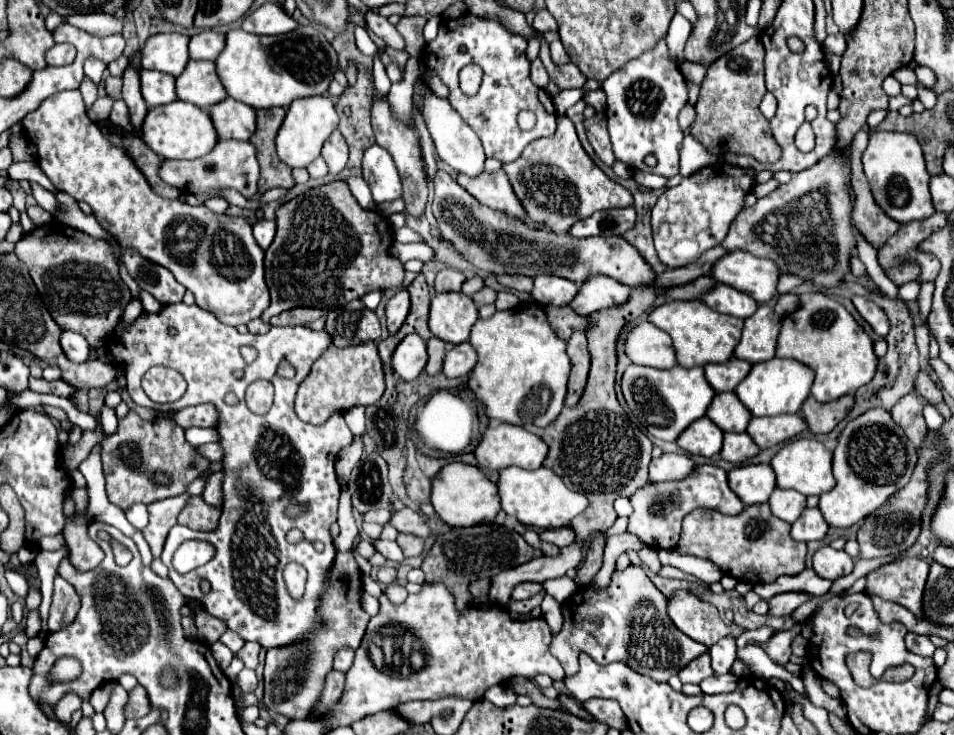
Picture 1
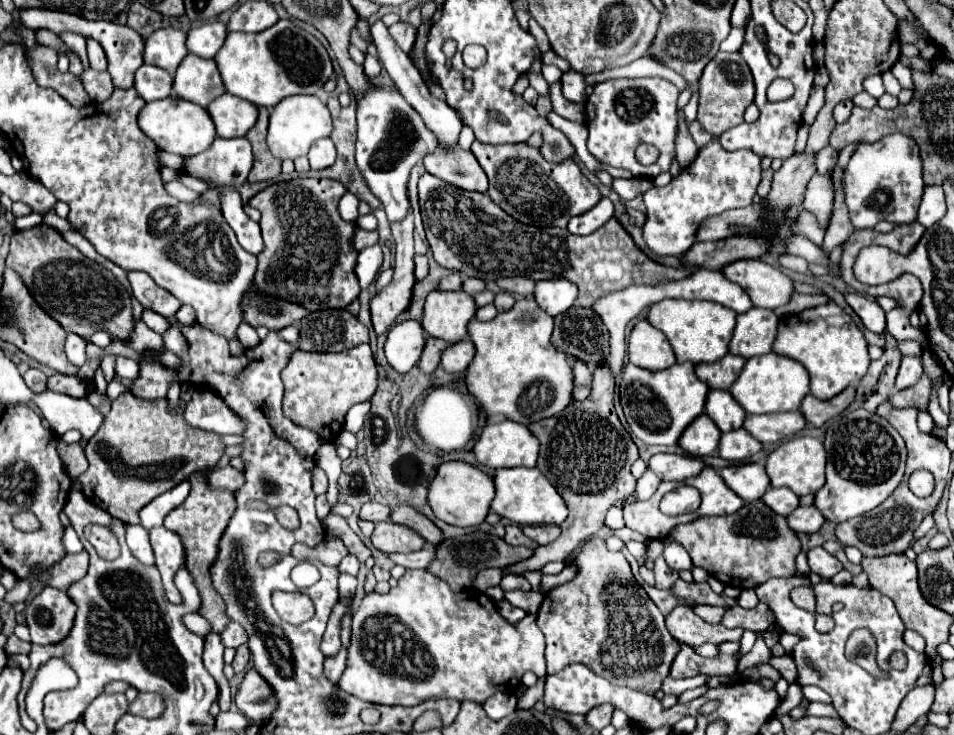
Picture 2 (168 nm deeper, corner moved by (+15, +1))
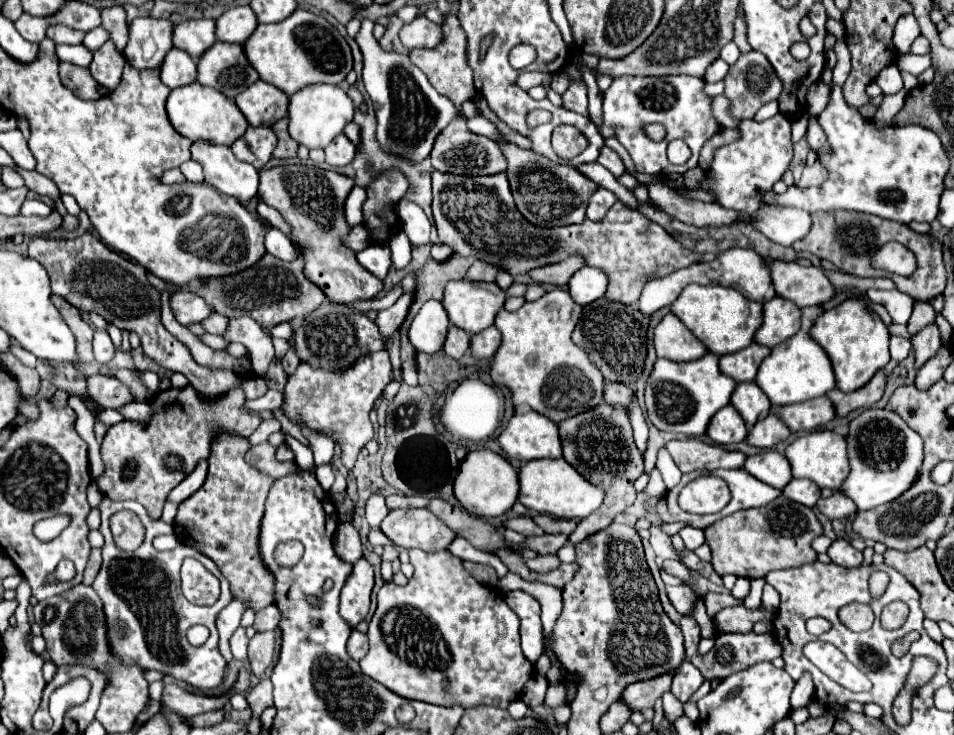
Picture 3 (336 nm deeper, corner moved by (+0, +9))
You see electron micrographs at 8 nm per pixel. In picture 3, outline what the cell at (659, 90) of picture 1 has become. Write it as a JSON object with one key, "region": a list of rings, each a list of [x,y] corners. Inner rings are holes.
{"region":[[[688,74],[680,76],[622,76],[612,82],[612,86],[602,94],[602,126],[598,128],[604,138],[618,136],[620,144],[628,150],[634,160],[634,168],[640,174],[648,176],[670,176],[684,174],[690,168],[698,166],[698,150],[708,142],[714,134],[722,132],[724,126],[712,114],[712,98],[704,94],[704,80]],[[660,122],[666,126],[666,138],[662,142],[652,142],[644,136],[644,124]],[[670,140],[684,140],[692,156],[684,166],[674,166],[666,158],[666,146]]]}

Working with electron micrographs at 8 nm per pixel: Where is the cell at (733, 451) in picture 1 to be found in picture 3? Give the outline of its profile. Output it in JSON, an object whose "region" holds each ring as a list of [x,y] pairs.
{"region":[[[772,414],[772,416],[766,416],[764,420],[760,420],[752,426],[746,442],[756,446],[756,448],[772,448],[778,442],[786,440],[788,436],[790,436],[788,426],[778,416]]]}

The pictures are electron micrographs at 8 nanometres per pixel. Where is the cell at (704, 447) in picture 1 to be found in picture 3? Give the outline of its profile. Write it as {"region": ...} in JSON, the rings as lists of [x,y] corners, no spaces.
{"region":[[[724,406],[720,412],[716,412],[716,416],[710,420],[708,424],[708,436],[716,442],[716,444],[734,444],[734,442],[742,442],[746,438],[748,430],[746,430],[746,422],[742,420],[742,416],[736,412],[734,406]]]}

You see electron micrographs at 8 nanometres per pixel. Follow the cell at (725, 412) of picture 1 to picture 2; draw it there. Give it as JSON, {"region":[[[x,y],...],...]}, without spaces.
{"region":[[[709,390],[705,402],[705,414],[715,420],[721,432],[741,428],[745,420],[745,410],[735,402],[735,398],[727,390]]]}

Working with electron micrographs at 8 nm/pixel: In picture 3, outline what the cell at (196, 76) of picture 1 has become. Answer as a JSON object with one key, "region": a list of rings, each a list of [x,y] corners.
{"region":[[[216,42],[198,62],[198,82],[220,90],[228,98],[236,98],[258,78],[242,44]]]}

